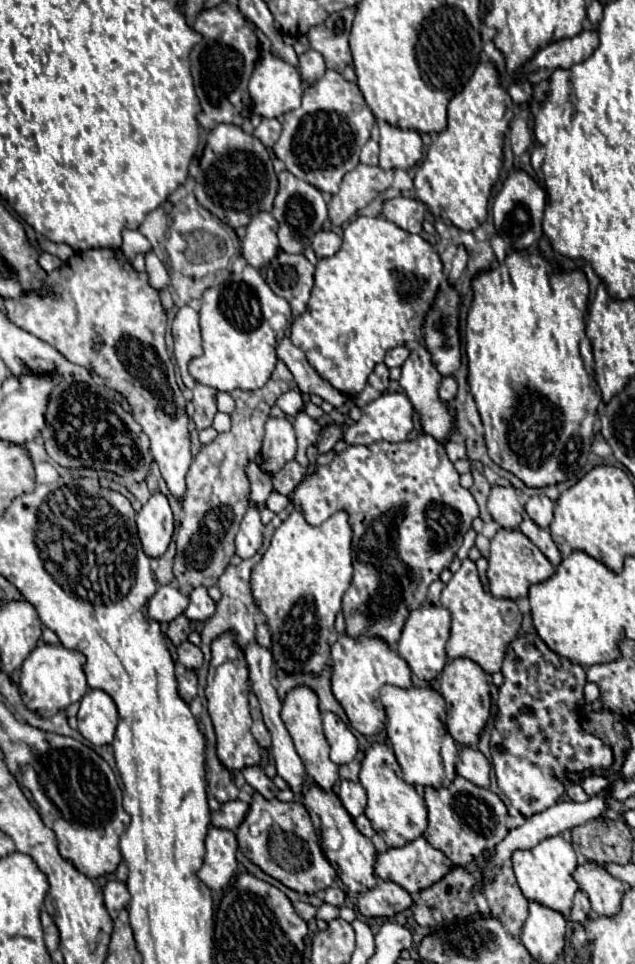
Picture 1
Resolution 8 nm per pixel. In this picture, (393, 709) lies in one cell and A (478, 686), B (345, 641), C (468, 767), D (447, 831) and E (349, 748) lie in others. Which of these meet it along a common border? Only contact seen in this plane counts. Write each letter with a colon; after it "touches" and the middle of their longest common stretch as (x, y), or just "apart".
A: touches (445, 716)
B: touches (382, 703)
C: touches (457, 759)
D: touches (441, 786)
E: apart

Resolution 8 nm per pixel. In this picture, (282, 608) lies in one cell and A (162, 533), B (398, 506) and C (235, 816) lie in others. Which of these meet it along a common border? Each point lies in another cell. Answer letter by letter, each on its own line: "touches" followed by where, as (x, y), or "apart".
A: apart
B: touches (351, 540)
C: apart

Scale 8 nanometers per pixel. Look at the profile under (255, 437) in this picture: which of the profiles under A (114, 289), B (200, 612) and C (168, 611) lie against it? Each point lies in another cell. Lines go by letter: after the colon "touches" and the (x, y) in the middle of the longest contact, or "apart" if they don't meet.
A: touches (185, 479)
B: touches (197, 587)
C: touches (180, 590)

